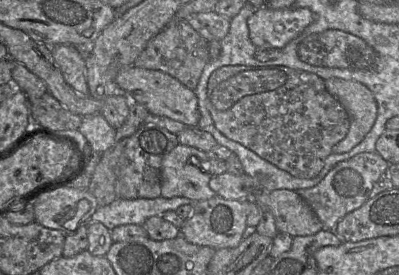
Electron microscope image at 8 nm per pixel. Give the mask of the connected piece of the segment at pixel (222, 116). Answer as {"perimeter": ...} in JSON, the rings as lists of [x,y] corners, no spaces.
{"perimeter":[[[228,65],[219,68],[208,80],[206,108],[214,126],[223,135],[300,179],[313,178],[321,171],[333,147],[346,137],[350,127],[348,113],[328,92],[321,77],[287,66]]]}

